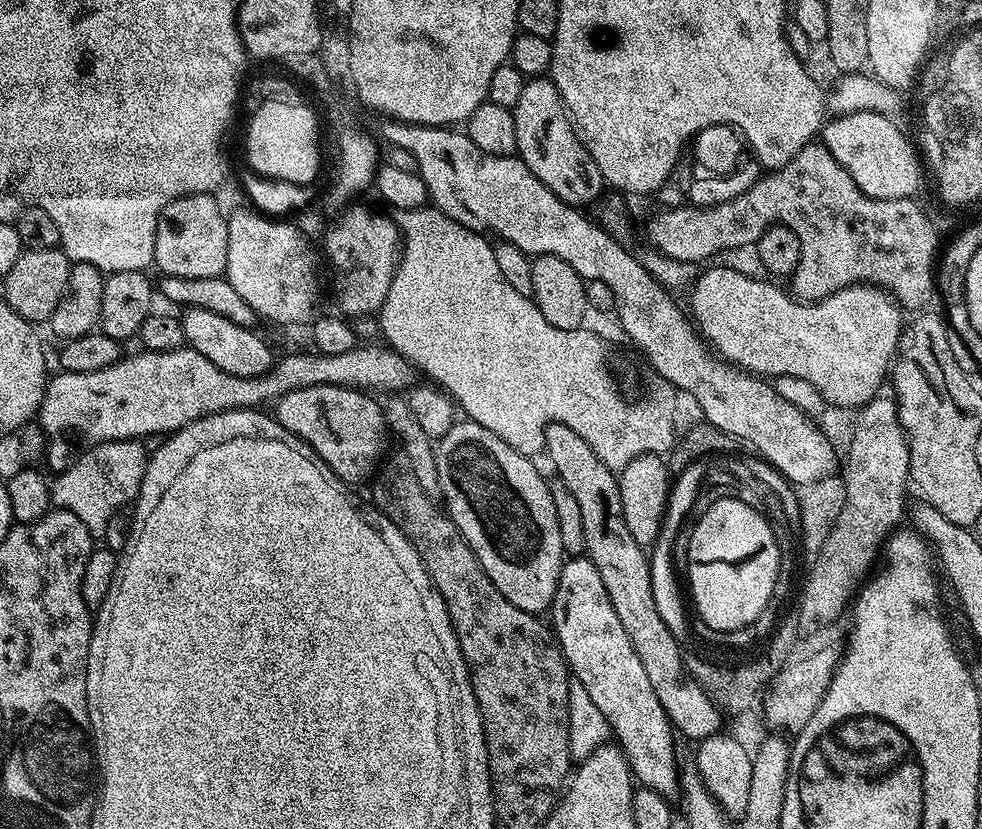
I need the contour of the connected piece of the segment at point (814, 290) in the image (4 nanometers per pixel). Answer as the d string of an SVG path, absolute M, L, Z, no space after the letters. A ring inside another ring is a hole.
M813 142L807 144L802 150L798 150L798 154L794 154L794 158L790 158L790 162L786 162L786 166L774 170L774 178L768 180L766 184L772 184L772 196L784 196L782 208L790 208L790 214L798 214L798 242L800 243L800 257L798 258L798 266L792 271L790 277L791 295L798 300L804 301L804 292L808 292L808 302L820 300L822 297L828 297L832 292L837 292L843 288L850 287L851 284L870 284L877 288L883 288L889 296L896 299L896 303L901 309L908 308L923 309L931 296L934 296L934 269L938 263L938 249L941 247L940 240L936 237L936 228L932 225L932 220L919 208L915 203L915 199L906 200L879 200L873 196L867 196L864 191L854 182L854 178L850 178L850 174L842 165L834 158L834 154L830 154L830 150L824 147L823 143Z

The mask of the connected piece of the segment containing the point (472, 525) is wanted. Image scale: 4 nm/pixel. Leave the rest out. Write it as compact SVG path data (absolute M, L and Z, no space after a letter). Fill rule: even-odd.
M467 418L453 424L445 436L439 437L435 450L443 507L470 550L474 550L476 561L486 570L492 585L514 602L518 610L547 613L558 590L558 578L566 559L549 481L544 480L529 457L518 454L514 446L506 446L506 442L502 442L498 434L490 434L486 426Z

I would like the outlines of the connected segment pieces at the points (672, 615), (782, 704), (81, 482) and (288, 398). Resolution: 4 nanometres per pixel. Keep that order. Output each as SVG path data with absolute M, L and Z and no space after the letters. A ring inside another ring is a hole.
M697 462L691 464L685 472L679 473L671 481L668 493L668 510L664 513L664 524L660 528L660 536L656 543L650 548L650 563L652 565L652 589L654 590L654 602L658 606L658 614L662 614L662 622L670 630L670 634L676 637L677 641L684 642L688 636L688 616L684 613L684 604L680 601L680 588L676 585L678 572L673 567L672 547L675 536L678 534L684 523L684 516L696 501L696 491L700 485L700 479L704 476L705 465Z
M839 647L837 649L820 648L817 652L802 657L801 660L793 659L776 673L776 677L767 685L762 696L764 720L772 727L769 729L780 734L788 734L784 732L795 734L802 731L806 722L810 722L810 718L814 718L814 710L818 710L818 706L834 678L836 668L840 665L841 655Z
M139 439L115 440L94 446L88 452L84 452L78 457L65 472L59 473L51 481L52 502L56 508L64 508L70 514L75 514L94 534L103 534L110 518L121 510L127 509L135 501L140 493L144 471L148 465L149 453L144 452L144 448Z
M318 386L290 391L276 402L274 415L288 432L311 446L341 481L350 485L365 482L380 466L390 433L379 401L361 389Z

